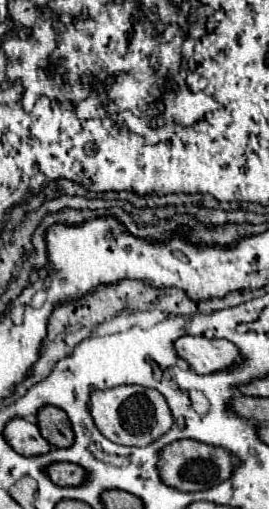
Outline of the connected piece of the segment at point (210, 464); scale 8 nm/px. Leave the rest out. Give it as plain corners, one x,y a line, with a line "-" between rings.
177,440
169,444
159,458
161,480
167,486
173,486
181,492
195,492
195,490
209,490
219,482
225,482
233,474
233,456
229,450
219,446
209,446
197,440

